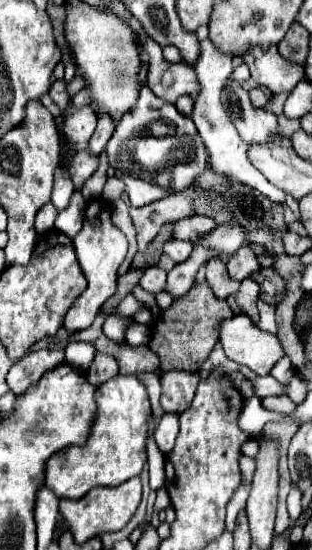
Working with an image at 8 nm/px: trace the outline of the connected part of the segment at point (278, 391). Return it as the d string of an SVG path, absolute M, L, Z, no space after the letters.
M263 376L255 384L255 396L265 398L265 396L287 396L287 390L281 382L277 382L273 376Z

